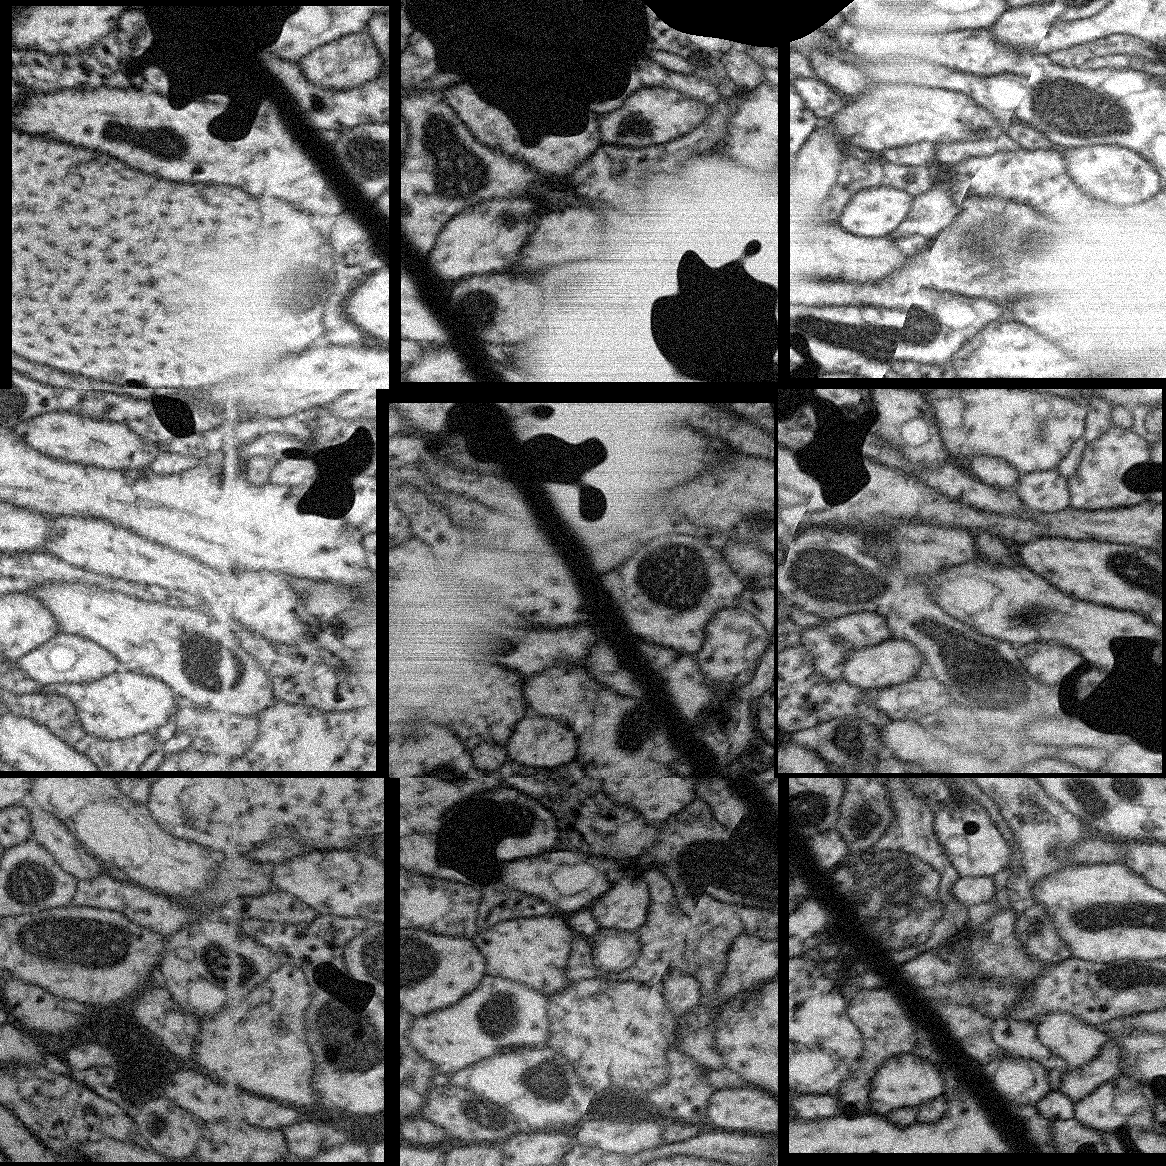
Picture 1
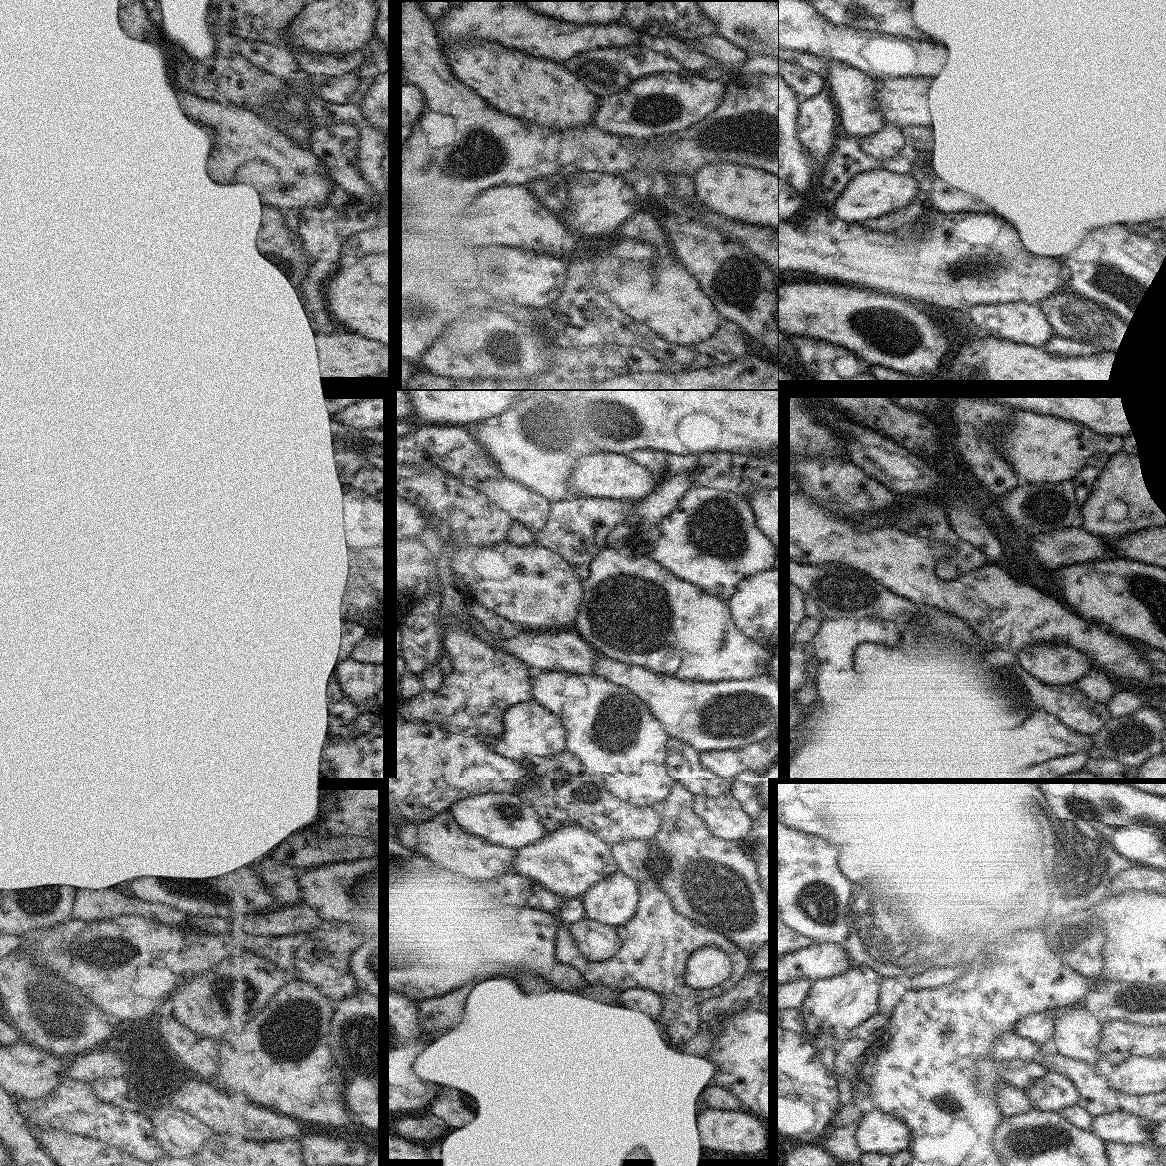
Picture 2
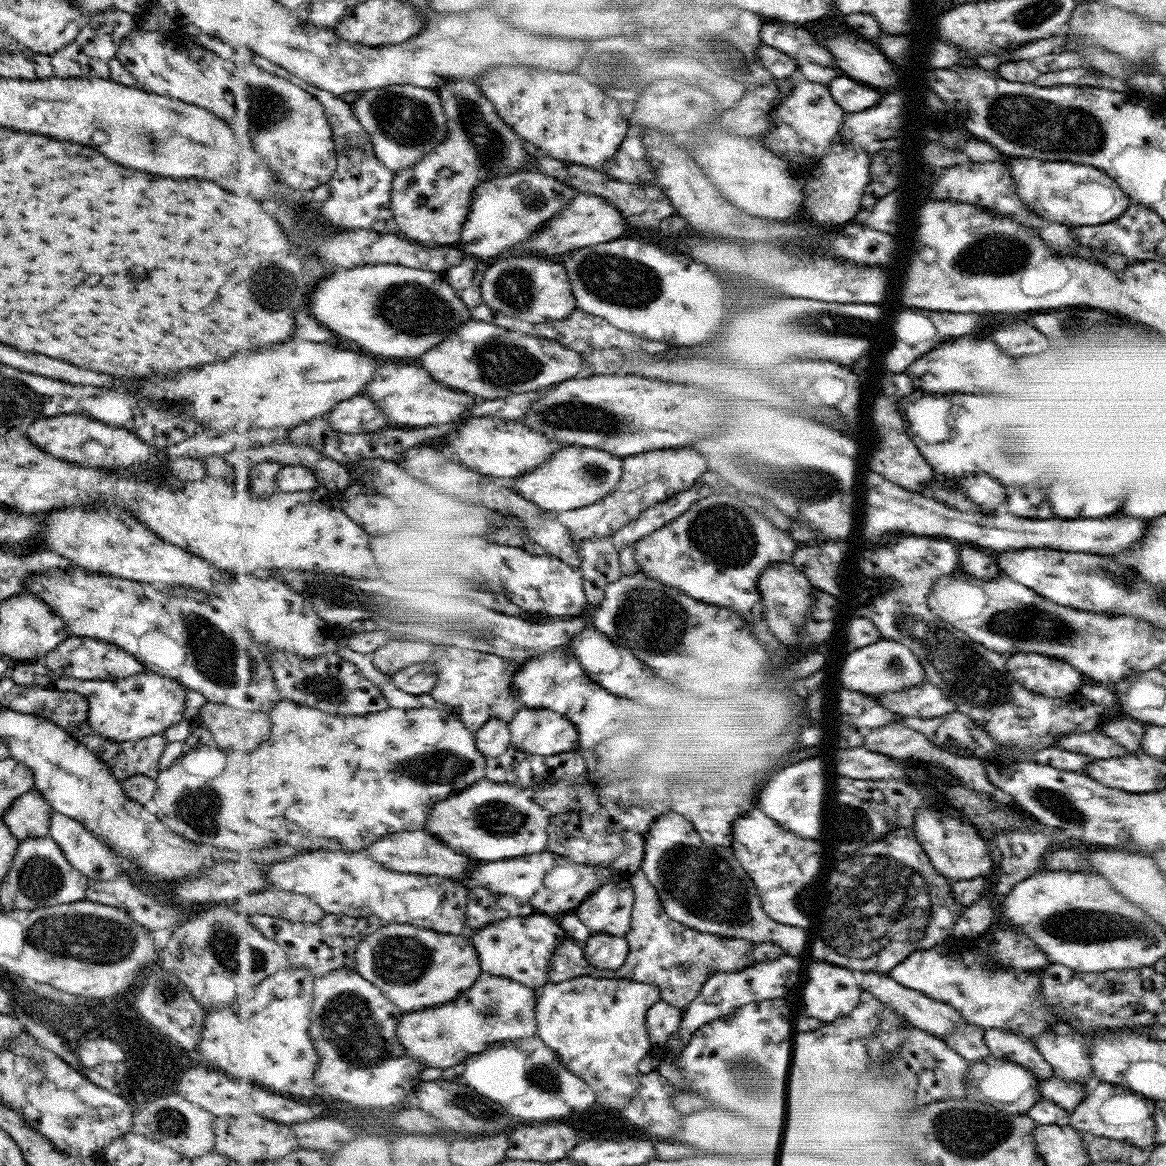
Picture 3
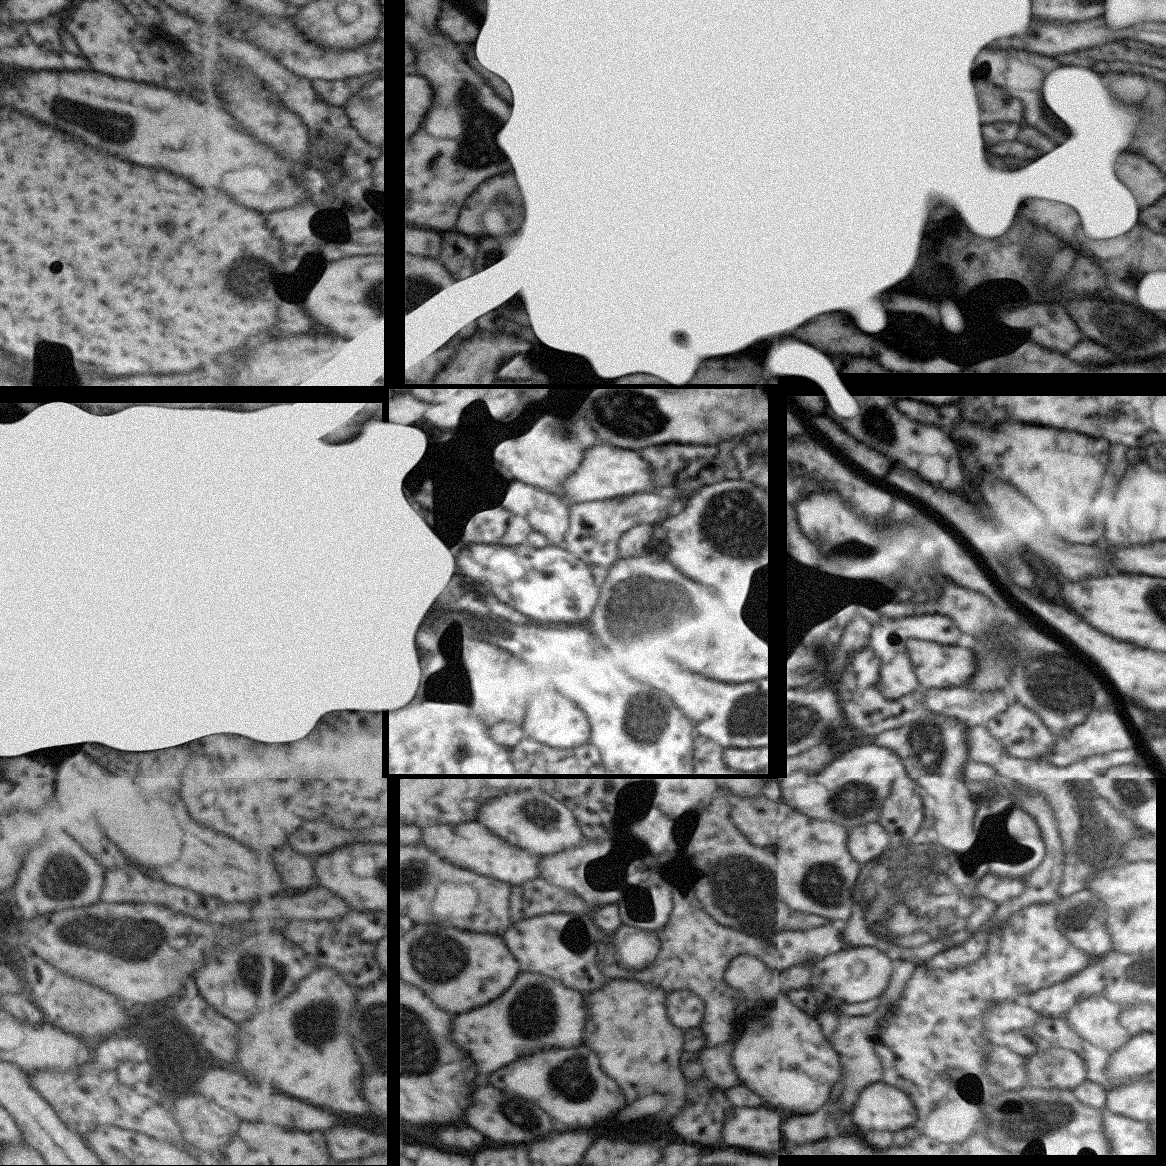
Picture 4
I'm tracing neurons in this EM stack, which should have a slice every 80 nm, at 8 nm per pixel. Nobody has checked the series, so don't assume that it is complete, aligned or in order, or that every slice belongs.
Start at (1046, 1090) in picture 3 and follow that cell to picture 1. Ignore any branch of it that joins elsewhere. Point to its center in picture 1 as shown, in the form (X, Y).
(1077, 1084)

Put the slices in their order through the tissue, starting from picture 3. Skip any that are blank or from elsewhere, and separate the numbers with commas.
3, 1, 4, 2

